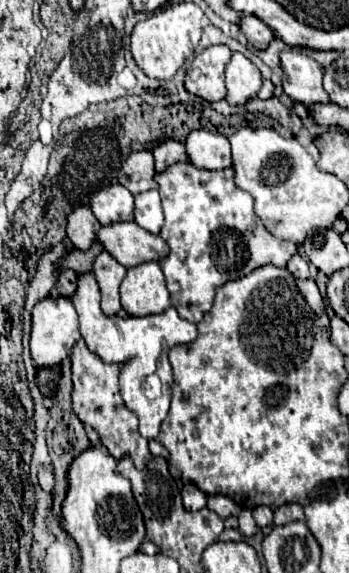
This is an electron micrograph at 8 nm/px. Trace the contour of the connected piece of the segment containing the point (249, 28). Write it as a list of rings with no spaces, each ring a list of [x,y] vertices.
[[[244,16],[242,22],[240,22],[240,28],[246,34],[248,42],[258,50],[268,48],[268,44],[276,38],[274,30],[268,24],[264,24],[260,18],[256,18],[256,16]]]

